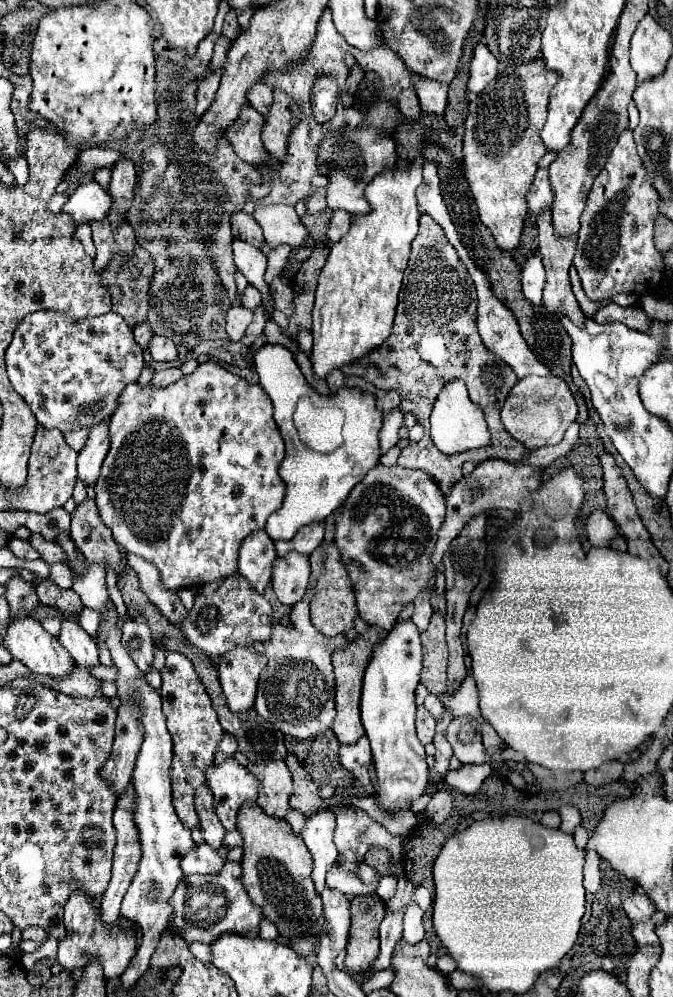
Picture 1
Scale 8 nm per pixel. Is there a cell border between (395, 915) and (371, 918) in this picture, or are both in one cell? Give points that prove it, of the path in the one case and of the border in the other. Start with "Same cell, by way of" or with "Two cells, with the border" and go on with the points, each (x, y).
Two cells, with the border (374, 971), (373, 962), (377, 960), (380, 952), (379, 926), (381, 925), (381, 922), (383, 921), (383, 918), (385, 917), (387, 910)

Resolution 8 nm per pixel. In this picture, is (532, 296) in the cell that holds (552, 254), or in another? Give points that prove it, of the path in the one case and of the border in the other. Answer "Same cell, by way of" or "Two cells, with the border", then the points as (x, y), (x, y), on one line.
Two cells, with the border (538, 251), (542, 256), (542, 261), (546, 270), (546, 282), (542, 295), (542, 305)

